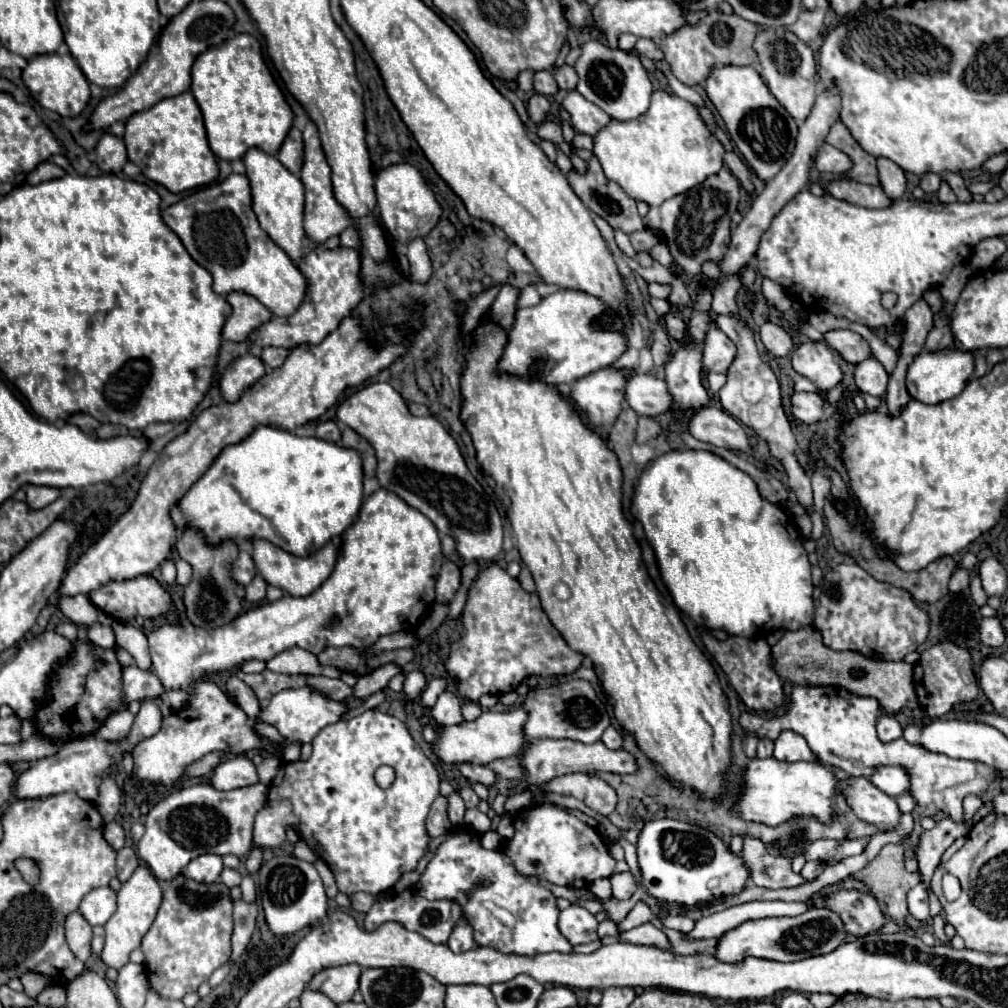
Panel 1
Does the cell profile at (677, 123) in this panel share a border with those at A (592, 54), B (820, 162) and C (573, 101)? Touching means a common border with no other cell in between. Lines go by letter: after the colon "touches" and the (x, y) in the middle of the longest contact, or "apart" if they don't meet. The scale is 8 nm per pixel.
A: touches (639, 115)
B: apart
C: touches (601, 127)

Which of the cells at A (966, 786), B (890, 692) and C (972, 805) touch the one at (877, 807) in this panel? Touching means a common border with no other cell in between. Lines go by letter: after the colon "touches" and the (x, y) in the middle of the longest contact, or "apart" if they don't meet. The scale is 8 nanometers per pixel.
A: touches (855, 775)
B: apart
C: apart

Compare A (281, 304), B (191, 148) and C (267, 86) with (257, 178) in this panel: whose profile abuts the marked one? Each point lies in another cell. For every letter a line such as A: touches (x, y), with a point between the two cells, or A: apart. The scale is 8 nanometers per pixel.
A: touches (260, 224)
B: apart
C: touches (260, 149)

